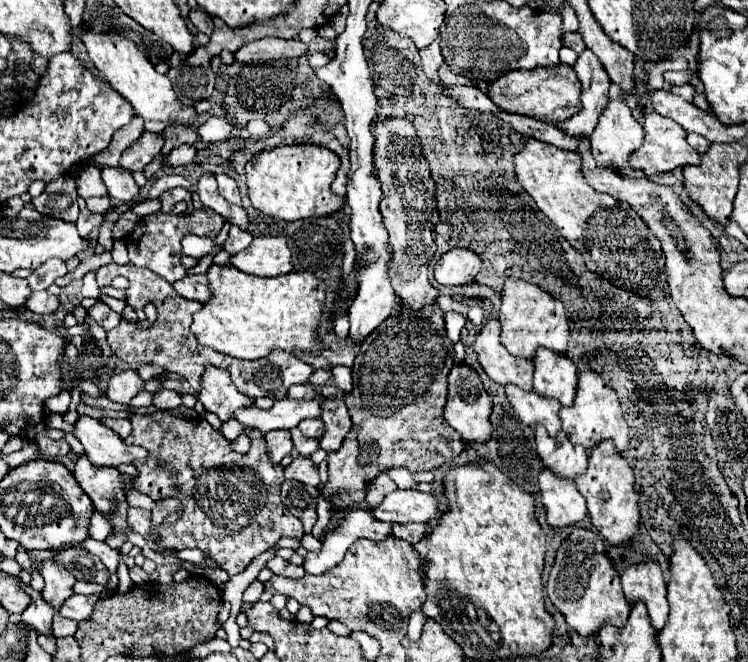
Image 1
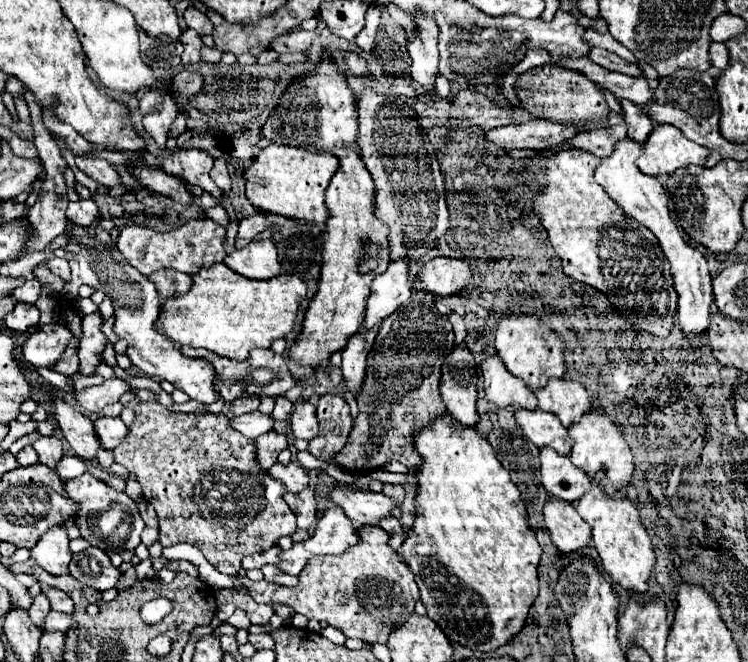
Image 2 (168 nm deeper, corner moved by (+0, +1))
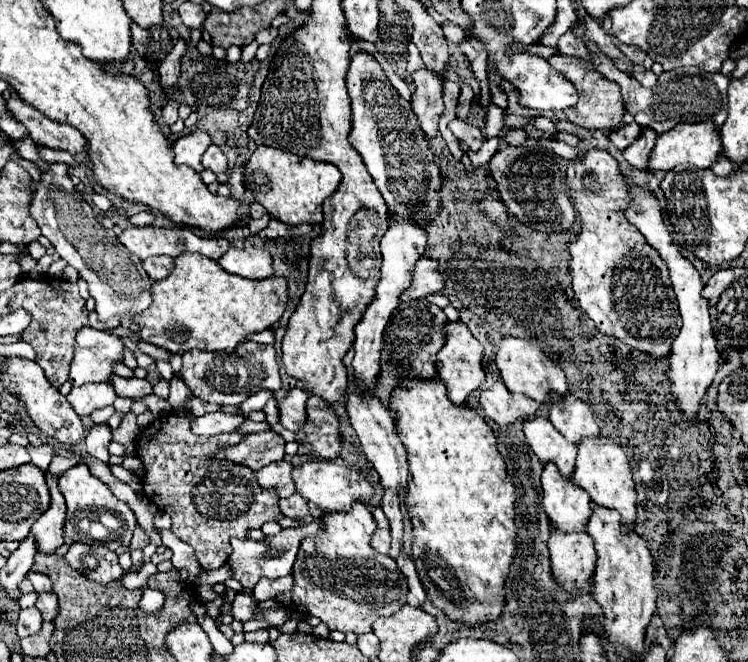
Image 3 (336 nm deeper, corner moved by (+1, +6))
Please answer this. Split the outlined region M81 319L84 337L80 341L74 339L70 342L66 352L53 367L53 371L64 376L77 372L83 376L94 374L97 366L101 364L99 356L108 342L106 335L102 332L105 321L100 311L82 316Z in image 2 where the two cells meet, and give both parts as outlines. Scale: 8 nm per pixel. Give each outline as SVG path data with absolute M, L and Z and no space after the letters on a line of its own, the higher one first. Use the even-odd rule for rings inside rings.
M100 311L91 315L82 316L83 336L78 341L77 356L79 358L79 373L83 376L94 374L95 369L101 364L99 356L103 353L108 339L102 332L104 317Z
M76 339L70 342L66 352L60 357L58 363L54 365L53 371L57 371L62 375L72 375L79 372L79 358L77 356L78 341Z

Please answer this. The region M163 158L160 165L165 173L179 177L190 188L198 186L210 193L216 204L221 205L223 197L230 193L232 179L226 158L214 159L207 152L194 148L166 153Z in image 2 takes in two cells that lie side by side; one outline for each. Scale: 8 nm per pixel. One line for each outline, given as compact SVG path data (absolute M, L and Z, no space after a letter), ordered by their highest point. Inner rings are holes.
M179 149L173 154L163 155L162 169L165 173L179 177L192 188L200 187L202 191L210 193L216 204L221 205L224 193L214 184L211 179L210 170L215 160L207 152L198 149Z
M216 158L213 161L212 170L210 170L211 179L214 180L214 184L223 191L224 196L230 193L230 188L232 185L232 179L227 170L226 158Z

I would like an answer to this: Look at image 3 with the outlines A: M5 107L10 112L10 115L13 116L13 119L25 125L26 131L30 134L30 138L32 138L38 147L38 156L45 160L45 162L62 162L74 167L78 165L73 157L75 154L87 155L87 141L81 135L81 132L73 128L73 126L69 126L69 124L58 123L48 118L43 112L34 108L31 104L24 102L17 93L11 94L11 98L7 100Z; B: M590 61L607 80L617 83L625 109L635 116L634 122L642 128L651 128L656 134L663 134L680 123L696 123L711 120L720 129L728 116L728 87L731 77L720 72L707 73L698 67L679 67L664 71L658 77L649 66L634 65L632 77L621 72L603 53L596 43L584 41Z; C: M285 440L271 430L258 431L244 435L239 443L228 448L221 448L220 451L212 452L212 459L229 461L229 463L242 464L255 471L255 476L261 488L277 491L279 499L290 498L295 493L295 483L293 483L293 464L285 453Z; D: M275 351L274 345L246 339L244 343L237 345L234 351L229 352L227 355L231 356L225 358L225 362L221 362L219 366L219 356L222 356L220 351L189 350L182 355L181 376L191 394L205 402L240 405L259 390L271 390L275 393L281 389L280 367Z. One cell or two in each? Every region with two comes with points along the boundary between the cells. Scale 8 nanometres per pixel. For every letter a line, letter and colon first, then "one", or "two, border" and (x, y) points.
A: two, border (38, 147), (46, 146), (65, 150), (72, 156)
B: two, border (632, 77), (649, 87), (655, 83), (658, 77)
C: two, border (286, 458), (269, 463), (255, 471)
D: one

